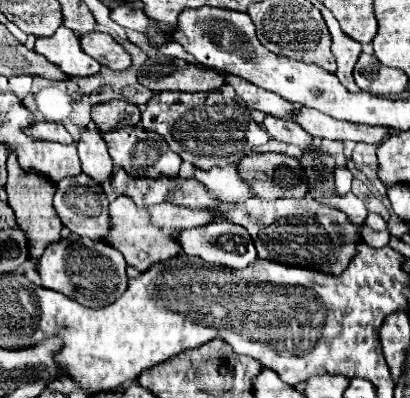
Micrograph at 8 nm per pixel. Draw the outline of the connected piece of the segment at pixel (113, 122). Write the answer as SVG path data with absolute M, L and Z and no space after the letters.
M108 101L92 109L92 121L102 133L120 129L120 125L138 125L140 109L128 101Z

